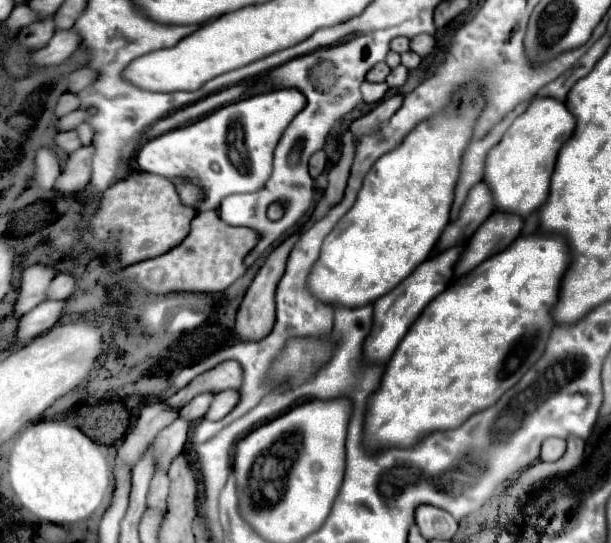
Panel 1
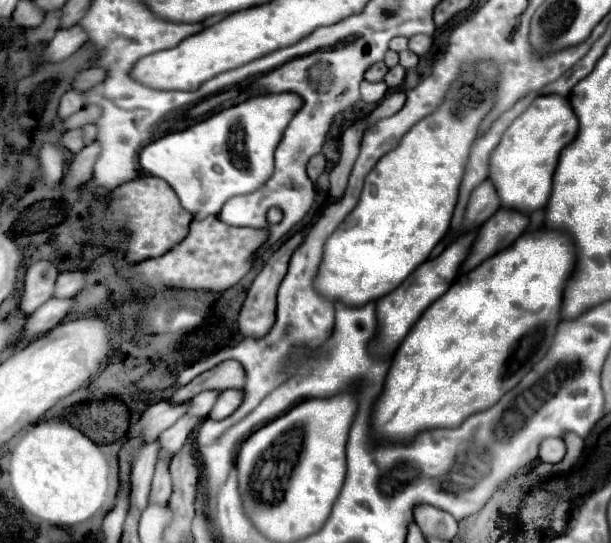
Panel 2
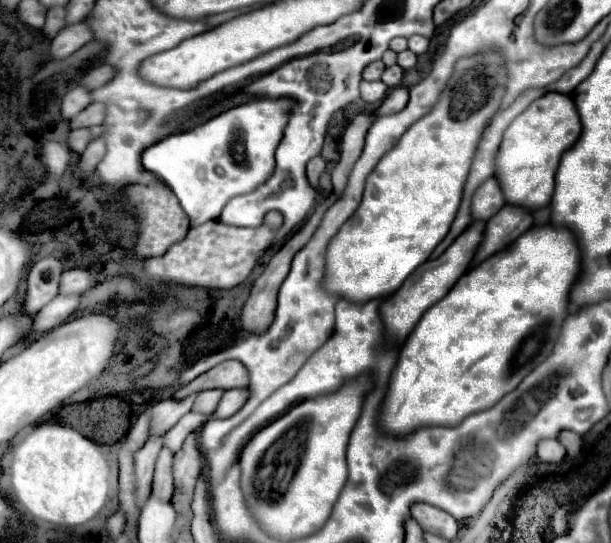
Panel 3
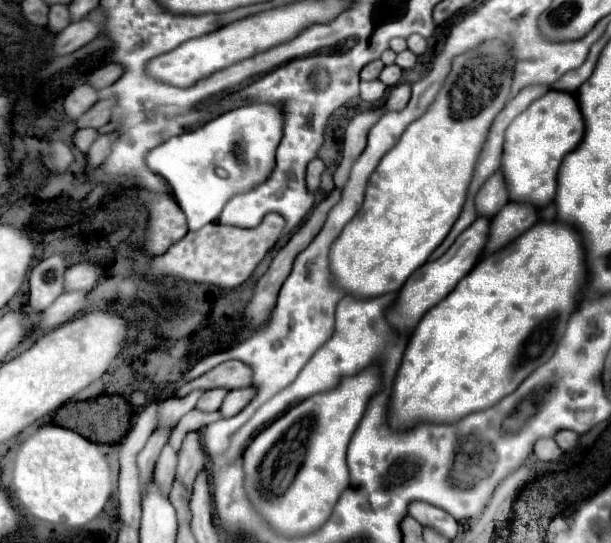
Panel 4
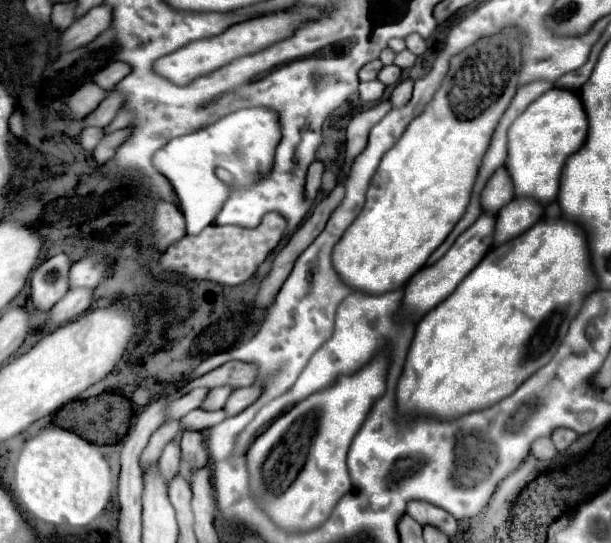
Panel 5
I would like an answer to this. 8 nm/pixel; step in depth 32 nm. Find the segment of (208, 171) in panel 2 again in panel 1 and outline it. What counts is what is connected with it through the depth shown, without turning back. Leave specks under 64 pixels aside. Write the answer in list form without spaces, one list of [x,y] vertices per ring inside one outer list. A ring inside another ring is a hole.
[[[294,88],[240,100],[194,124],[148,140],[138,151],[136,163],[144,172],[168,178],[176,186],[184,206],[196,210],[196,214],[218,210],[226,196],[256,192],[266,184],[272,174],[274,148],[284,128],[304,104],[306,98]]]

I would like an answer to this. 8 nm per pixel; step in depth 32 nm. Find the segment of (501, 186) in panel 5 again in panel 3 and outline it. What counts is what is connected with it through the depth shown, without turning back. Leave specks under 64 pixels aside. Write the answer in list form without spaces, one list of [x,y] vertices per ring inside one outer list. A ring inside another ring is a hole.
[[[496,176],[488,178],[472,198],[472,218],[474,220],[490,220],[502,206],[506,204],[504,194]]]

